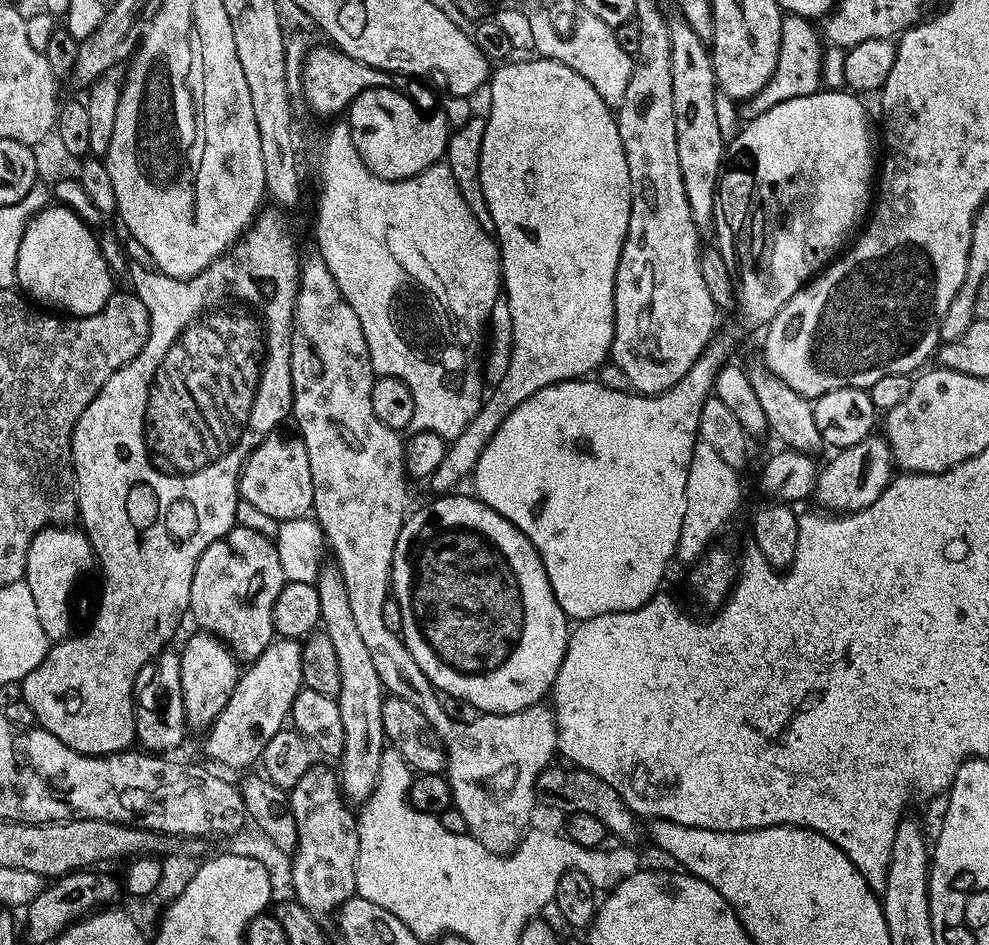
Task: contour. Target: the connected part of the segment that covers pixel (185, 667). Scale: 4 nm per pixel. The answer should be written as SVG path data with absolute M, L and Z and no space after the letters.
M203 630L195 633L185 642L180 652L182 666L182 702L186 706L187 723L196 728L205 729L211 725L218 713L230 702L232 691L242 671L231 647L218 636Z

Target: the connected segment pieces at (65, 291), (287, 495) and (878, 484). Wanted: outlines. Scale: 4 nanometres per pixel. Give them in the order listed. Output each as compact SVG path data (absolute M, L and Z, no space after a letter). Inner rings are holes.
M55 207L38 213L33 220L31 217L25 223L18 246L16 284L33 301L45 300L53 304L48 306L63 310L73 317L92 316L95 312L101 312L113 296L114 277L104 264L97 241L92 241L93 229L72 209Z
M270 434L255 450L249 454L248 461L242 469L242 479L240 481L240 494L246 501L250 502L255 509L263 514L268 514L270 518L283 522L308 516L312 512L314 502L314 478L310 476L310 454L306 454L306 446L299 435L280 436L281 434Z
M883 435L867 436L862 442L854 446L839 449L828 460L828 465L821 467L816 474L816 491L814 500L824 510L831 510L836 514L866 510L886 490L886 486L894 479L894 461L892 451L888 449L888 441Z

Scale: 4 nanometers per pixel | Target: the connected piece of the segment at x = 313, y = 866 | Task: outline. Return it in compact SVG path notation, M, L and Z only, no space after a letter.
M313 762L302 774L297 784L288 792L288 801L294 814L294 822L298 826L298 842L292 862L292 886L291 891L295 899L300 901L306 910L313 914L320 912L332 912L343 909L346 901L357 895L356 890L356 863L358 862L358 850L360 849L360 829L357 817L352 816L349 801L346 799L341 786L340 778L335 767L328 764Z

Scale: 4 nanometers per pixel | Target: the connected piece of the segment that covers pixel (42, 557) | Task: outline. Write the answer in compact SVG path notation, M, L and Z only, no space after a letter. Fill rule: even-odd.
M72 526L43 528L28 548L28 561L24 564L24 580L34 594L34 606L38 610L38 622L45 637L52 642L69 639L72 628L72 587L84 572L88 563L93 563L92 543L83 531Z

